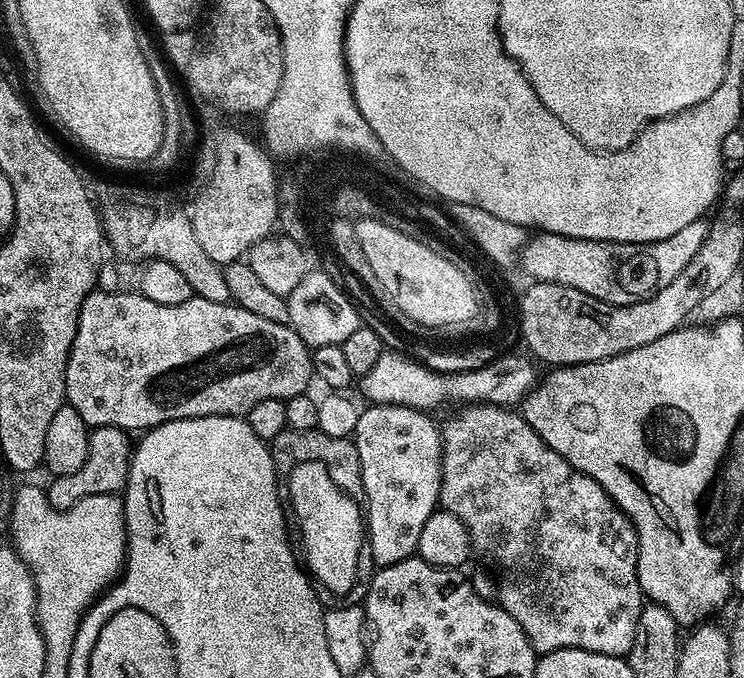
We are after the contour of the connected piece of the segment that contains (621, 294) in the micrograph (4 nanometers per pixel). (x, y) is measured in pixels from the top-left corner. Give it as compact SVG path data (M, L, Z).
M704 218L695 220L690 226L682 226L678 234L670 234L670 238L645 244L575 240L569 236L555 236L553 232L540 232L525 243L522 264L524 260L525 270L536 282L570 286L607 304L642 302L662 286L670 286L670 282L690 266L690 258L698 254L708 237L710 224L706 221Z

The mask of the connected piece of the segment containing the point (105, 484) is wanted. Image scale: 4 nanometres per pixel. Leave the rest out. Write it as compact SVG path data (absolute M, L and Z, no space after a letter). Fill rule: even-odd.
M110 426L92 428L88 434L86 462L82 462L82 467L79 470L74 470L74 474L57 476L51 481L53 483L52 485L47 485L48 505L59 512L66 512L70 510L70 506L82 502L82 498L90 498L98 494L123 493L128 483L128 465L130 463L130 444L128 448L128 436L129 433L123 428L111 428Z

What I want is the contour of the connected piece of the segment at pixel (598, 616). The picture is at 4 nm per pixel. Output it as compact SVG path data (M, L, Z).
M468 406L463 409L457 420L452 420L442 428L442 463L440 466L440 502L439 507L445 512L454 514L468 528L472 535L472 547L480 552L496 568L501 568L506 575L512 576L512 584L504 584L500 588L498 603L522 626L526 638L538 654L553 652L559 648L581 648L591 652L601 652L607 656L627 657L634 646L634 634L638 626L638 618L644 609L646 597L640 591L638 582L638 550L640 543L636 537L636 529L631 520L619 506L612 501L586 474L571 468L554 450L542 442L542 438L524 421L519 411L507 407Z

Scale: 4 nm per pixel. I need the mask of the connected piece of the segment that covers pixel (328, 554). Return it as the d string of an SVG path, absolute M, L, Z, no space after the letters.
M313 460L297 461L292 468L288 488L286 484L286 492L287 495L288 492L290 494L290 502L300 526L302 544L306 554L306 558L304 557L305 565L318 584L320 582L328 591L334 594L346 596L357 585L357 564L360 560L360 552L364 550L366 542L366 528L361 507L357 501L352 500L333 482L326 466L323 466L320 462L314 462Z

